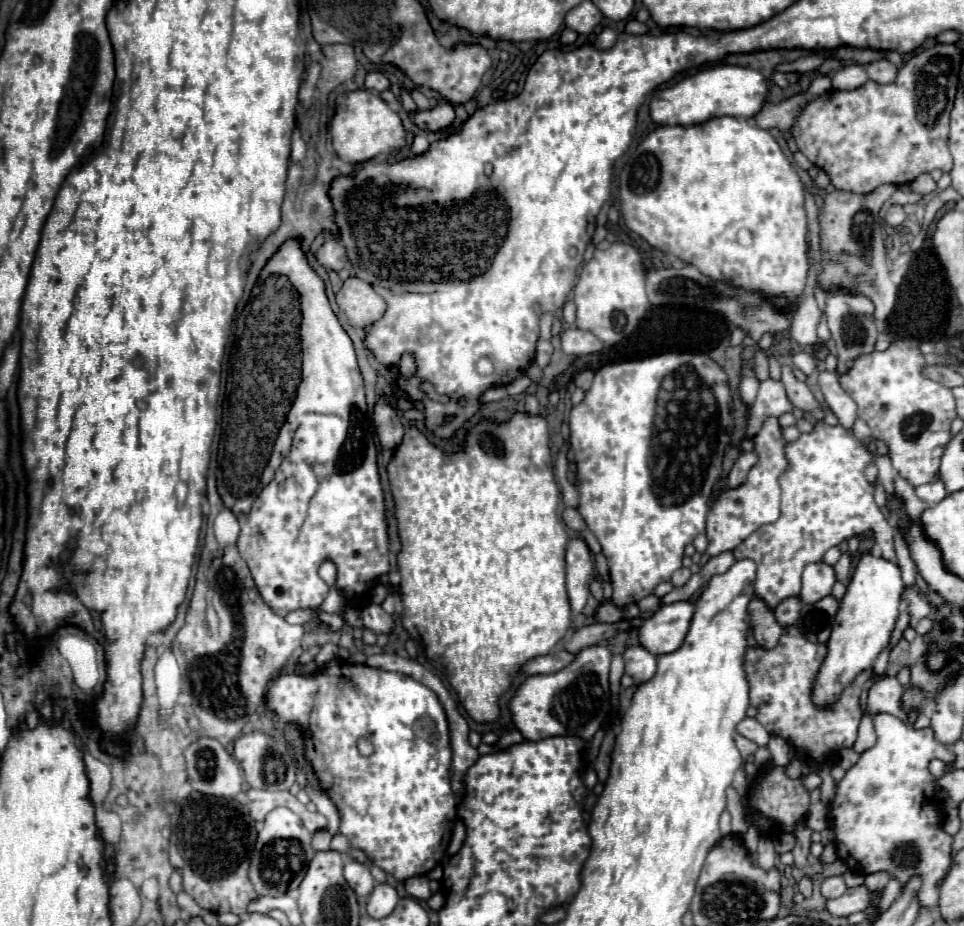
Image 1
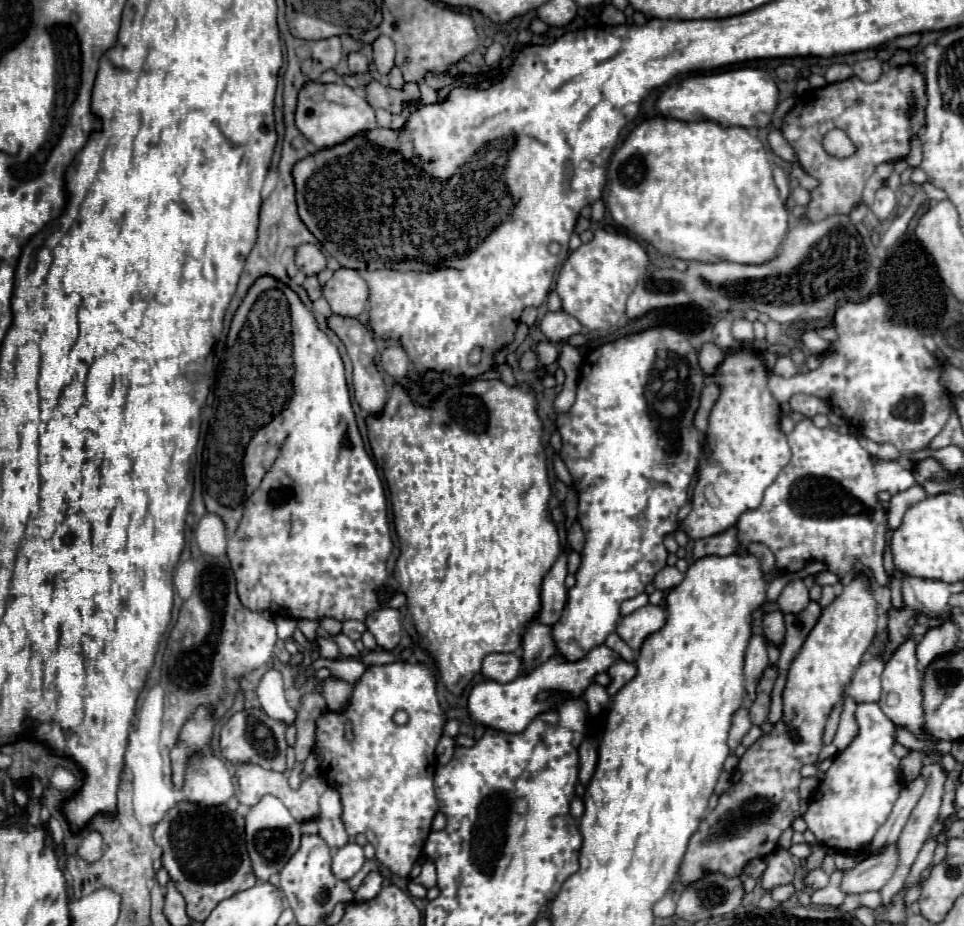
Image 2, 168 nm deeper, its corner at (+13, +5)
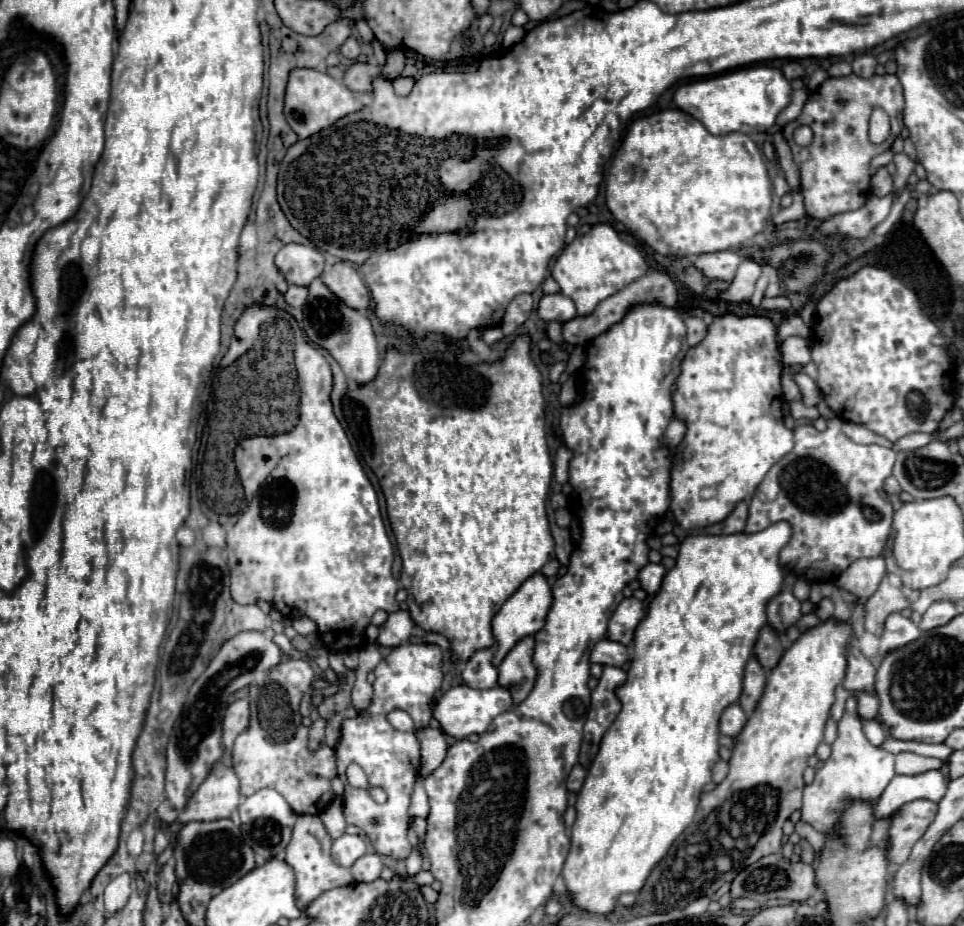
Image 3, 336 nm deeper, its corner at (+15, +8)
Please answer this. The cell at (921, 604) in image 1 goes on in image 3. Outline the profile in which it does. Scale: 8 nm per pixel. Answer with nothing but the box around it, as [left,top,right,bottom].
[743,417,897,579]

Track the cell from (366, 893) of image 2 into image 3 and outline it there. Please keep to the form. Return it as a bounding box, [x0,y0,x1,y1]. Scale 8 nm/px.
[351,853,381,883]

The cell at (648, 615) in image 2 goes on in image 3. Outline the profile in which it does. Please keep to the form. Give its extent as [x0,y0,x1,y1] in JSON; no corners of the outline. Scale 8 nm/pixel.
[607,597,645,645]

